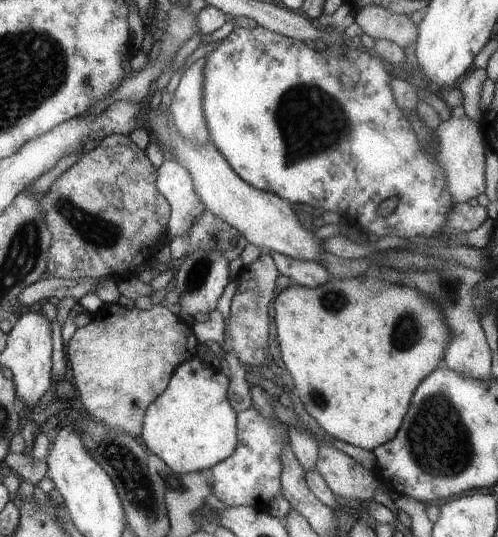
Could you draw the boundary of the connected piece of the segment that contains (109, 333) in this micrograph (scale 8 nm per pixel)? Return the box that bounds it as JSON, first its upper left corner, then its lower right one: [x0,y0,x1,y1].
[66,301,199,437]

